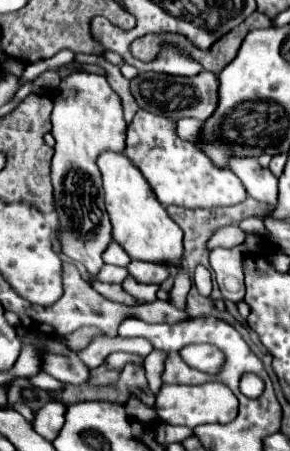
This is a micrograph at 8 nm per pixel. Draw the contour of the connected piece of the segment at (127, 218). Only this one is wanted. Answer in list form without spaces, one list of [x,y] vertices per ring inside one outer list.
[[[114,151],[100,153],[98,169],[102,173],[106,191],[106,211],[114,227],[112,239],[118,241],[132,259],[174,263],[174,267],[178,269],[184,253],[182,229],[170,219],[168,211],[158,203],[146,177],[142,177],[138,167],[124,153]]]

